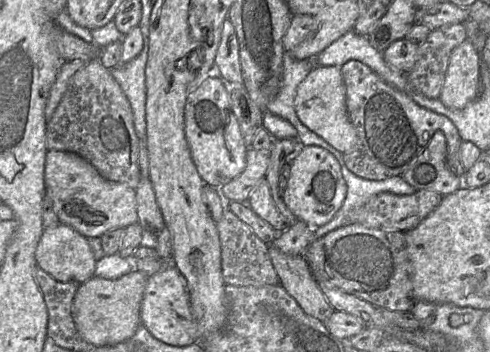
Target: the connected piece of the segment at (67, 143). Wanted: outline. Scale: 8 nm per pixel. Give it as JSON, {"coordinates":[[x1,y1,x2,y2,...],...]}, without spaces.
{"coordinates":[[98,58,87,62,84,65,84,67,78,70,69,80,66,91,58,107,54,111,51,120,46,122,46,147,48,151,57,150,57,151,75,153,81,156,82,158,86,159,99,172,99,174,102,177,106,178,107,180,124,183,132,188,137,187,141,176,140,176,140,169,138,165,139,139,136,135,135,128,134,128,133,112,128,99,126,98,125,94,121,90,119,84,113,78,110,70,105,68]]}

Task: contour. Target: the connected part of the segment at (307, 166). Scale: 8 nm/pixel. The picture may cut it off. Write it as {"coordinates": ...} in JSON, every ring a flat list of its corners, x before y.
{"coordinates":[[303,146,291,162,283,201,293,215,316,229,330,222,341,208,347,186,337,159,319,146]]}

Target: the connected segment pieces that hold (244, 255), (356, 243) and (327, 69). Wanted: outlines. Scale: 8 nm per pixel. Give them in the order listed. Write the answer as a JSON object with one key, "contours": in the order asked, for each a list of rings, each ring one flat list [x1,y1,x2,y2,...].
{"contours":[[[229,209,216,222,221,248,221,274,225,285,262,287,278,285,279,279,269,257,266,243]],[[358,223,345,225,314,239,306,248,304,257,318,284,339,289,391,311,408,312,415,304,412,265,408,256,405,232,370,228]],[[315,66,299,84,294,99,298,119,341,153,350,152,357,143,357,133,346,109,346,87,339,66]]]}

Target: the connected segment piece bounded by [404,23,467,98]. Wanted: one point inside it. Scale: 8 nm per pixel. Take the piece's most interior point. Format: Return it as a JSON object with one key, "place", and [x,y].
{"place":[427,75]}

